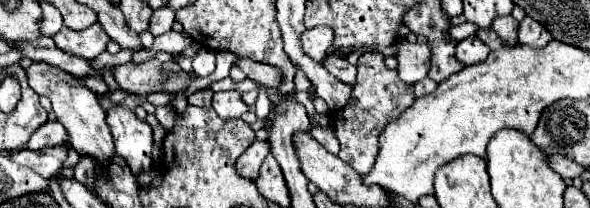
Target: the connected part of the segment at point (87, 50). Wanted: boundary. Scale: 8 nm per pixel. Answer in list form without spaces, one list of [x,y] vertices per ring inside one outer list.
[[[96,22],[90,28],[80,30],[80,32],[64,26],[54,36],[54,42],[60,50],[64,50],[68,54],[74,54],[80,58],[96,58],[106,50],[106,44],[110,40],[108,40],[108,34],[104,32],[104,28],[100,28],[100,22]]]

